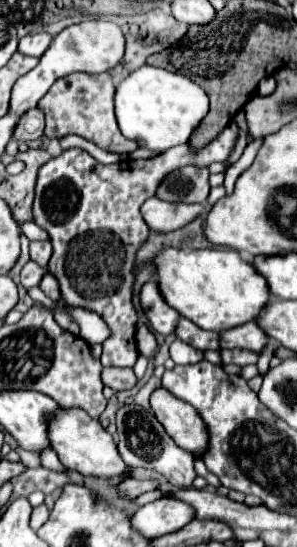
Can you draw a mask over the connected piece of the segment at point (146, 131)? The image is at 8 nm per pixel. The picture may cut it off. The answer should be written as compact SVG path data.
M144 65L116 85L114 107L120 131L126 139L134 139L142 147L162 153L190 139L192 131L208 113L208 95L184 75Z

